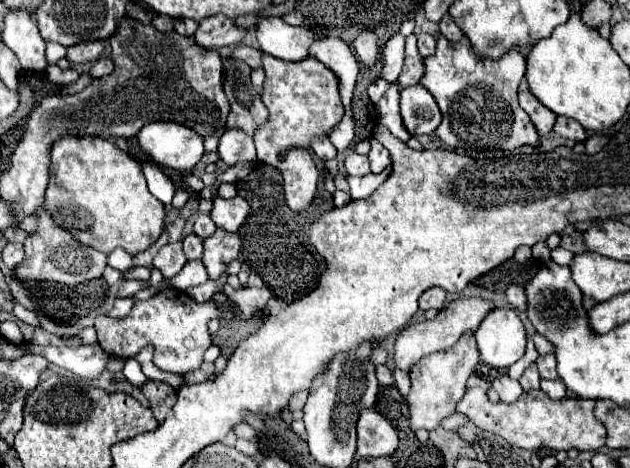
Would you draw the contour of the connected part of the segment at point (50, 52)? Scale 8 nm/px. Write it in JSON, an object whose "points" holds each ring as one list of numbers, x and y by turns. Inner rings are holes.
{"points":[[48,43,46,45,46,61,48,63,56,63,58,59,62,59,66,55,66,47,58,45,58,43]]}

